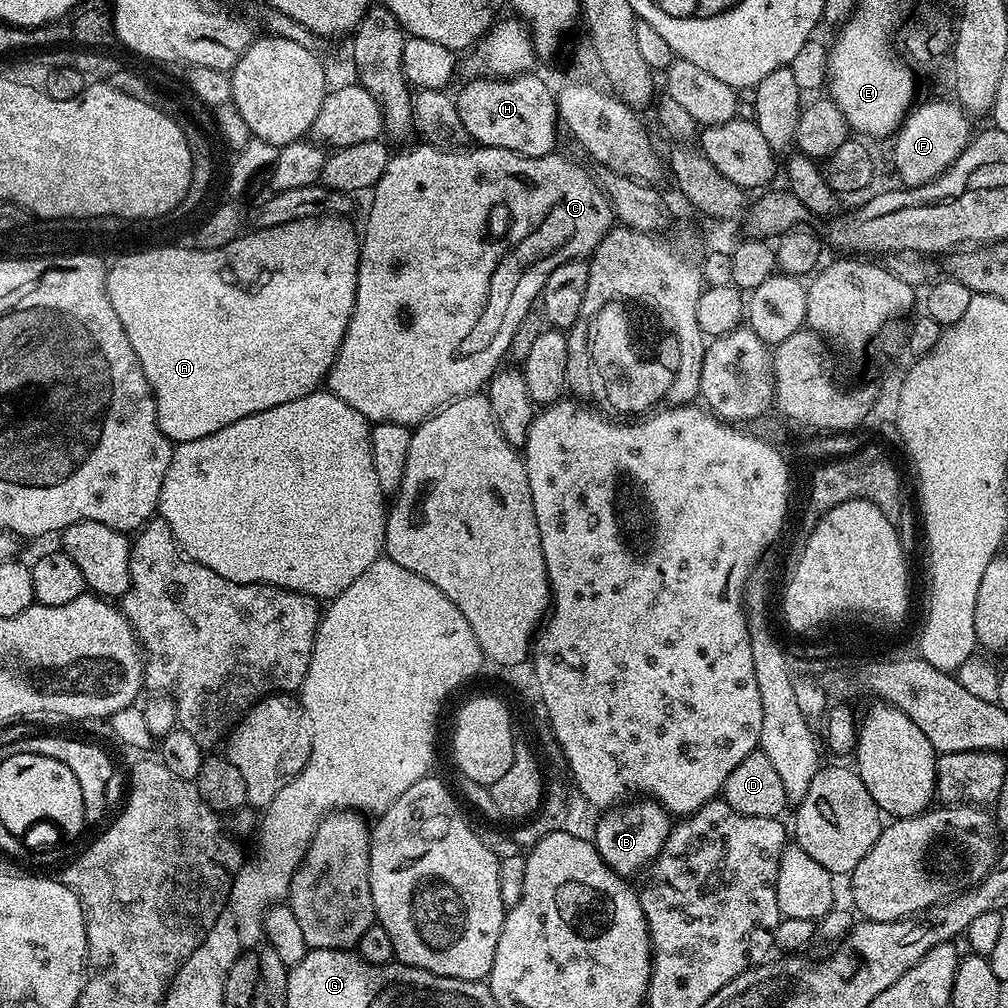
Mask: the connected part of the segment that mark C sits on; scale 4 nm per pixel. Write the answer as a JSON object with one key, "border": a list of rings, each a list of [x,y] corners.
{"border":[[[424,144],[413,152],[393,155],[389,159],[382,178],[370,192],[372,205],[368,208],[364,232],[362,228],[354,310],[342,346],[326,377],[327,391],[354,406],[354,410],[358,410],[358,414],[370,422],[415,426],[450,401],[479,393],[487,385],[501,367],[500,359],[509,355],[514,330],[518,330],[522,318],[526,318],[526,314],[533,309],[535,304],[532,303],[541,299],[546,278],[566,262],[591,257],[604,235],[614,227],[614,213],[608,193],[598,180],[596,184],[595,178],[582,165],[560,155],[520,156],[505,148],[483,146],[472,146],[469,152],[443,152],[432,144]]]}

